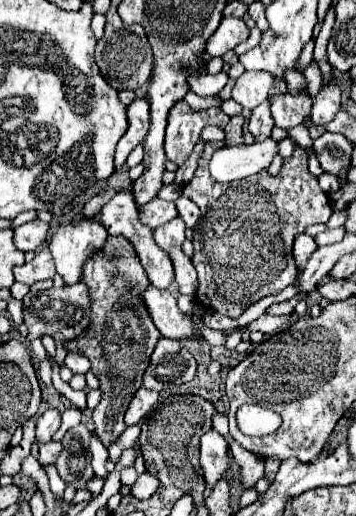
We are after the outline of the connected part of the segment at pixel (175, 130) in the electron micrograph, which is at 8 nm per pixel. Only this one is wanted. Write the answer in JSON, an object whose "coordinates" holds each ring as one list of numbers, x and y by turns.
{"coordinates":[[184,100,176,102,176,106,168,114,168,126,166,126,166,156,174,164,184,164,184,160,190,156,192,148,196,146,200,132,204,126,220,126,224,128,228,124,230,116,226,116,220,108,208,108,208,110,192,110]]}

